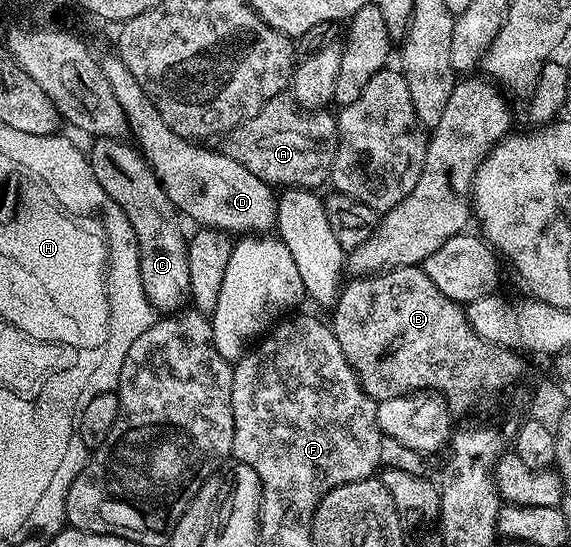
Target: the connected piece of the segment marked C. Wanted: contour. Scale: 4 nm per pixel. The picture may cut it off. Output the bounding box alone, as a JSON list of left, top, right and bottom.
[88,137,190,315]

